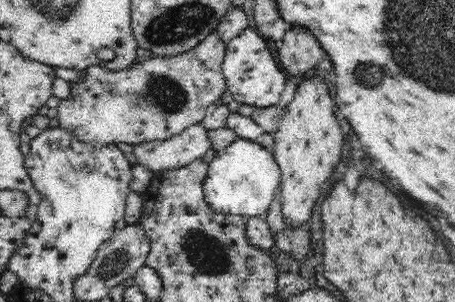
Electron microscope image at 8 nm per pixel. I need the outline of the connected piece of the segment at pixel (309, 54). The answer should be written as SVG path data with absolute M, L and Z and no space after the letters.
M288 28L283 40L275 42L282 70L301 76L315 68L324 57L322 46L310 30Z

